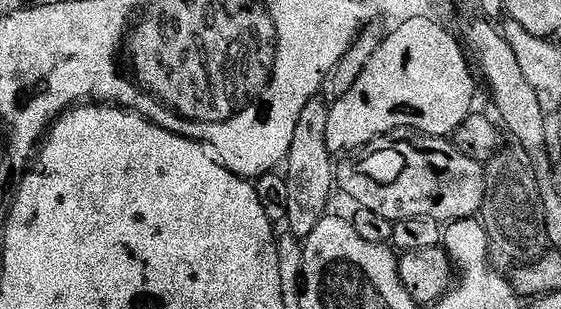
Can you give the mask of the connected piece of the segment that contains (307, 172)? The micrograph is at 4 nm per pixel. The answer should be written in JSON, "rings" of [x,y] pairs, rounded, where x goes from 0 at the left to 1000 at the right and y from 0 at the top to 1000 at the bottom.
{"rings":[[[558,320],[545,333],[545,346],[538,346],[538,372],[531,372],[531,411],[524,411],[524,450],[517,450],[517,489],[510,511],[510,537],[513,534],[510,728],[520,738],[515,741],[519,764],[529,773],[545,770],[553,761],[553,748],[560,748],[560,735],[567,728],[572,702],[586,686],[585,634],[590,631],[592,612],[595,625],[595,508],[581,476],[581,385],[588,340],[583,324],[578,324],[579,330],[570,324]]]}

